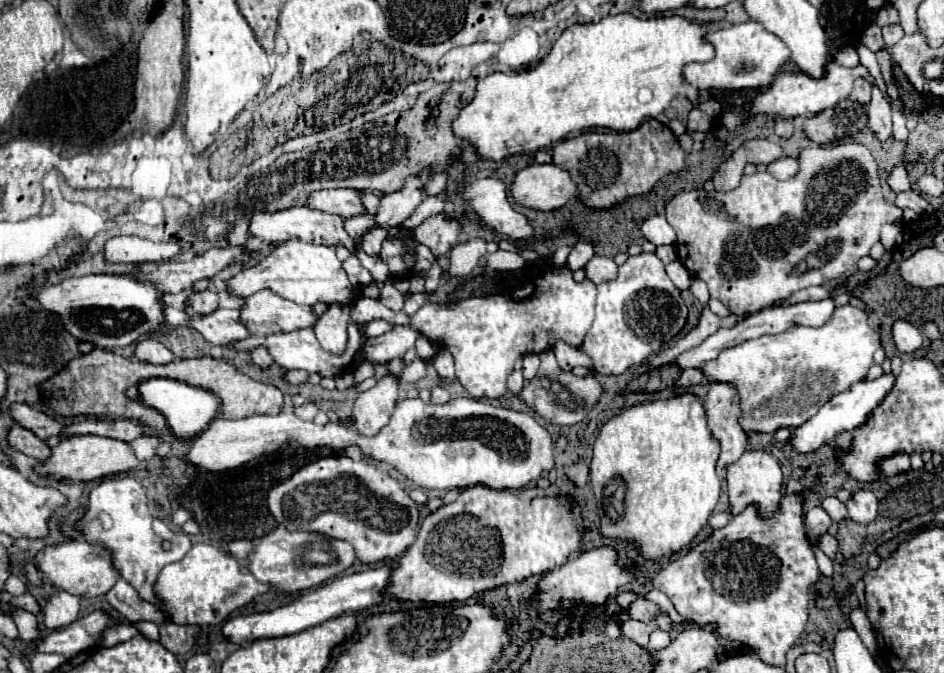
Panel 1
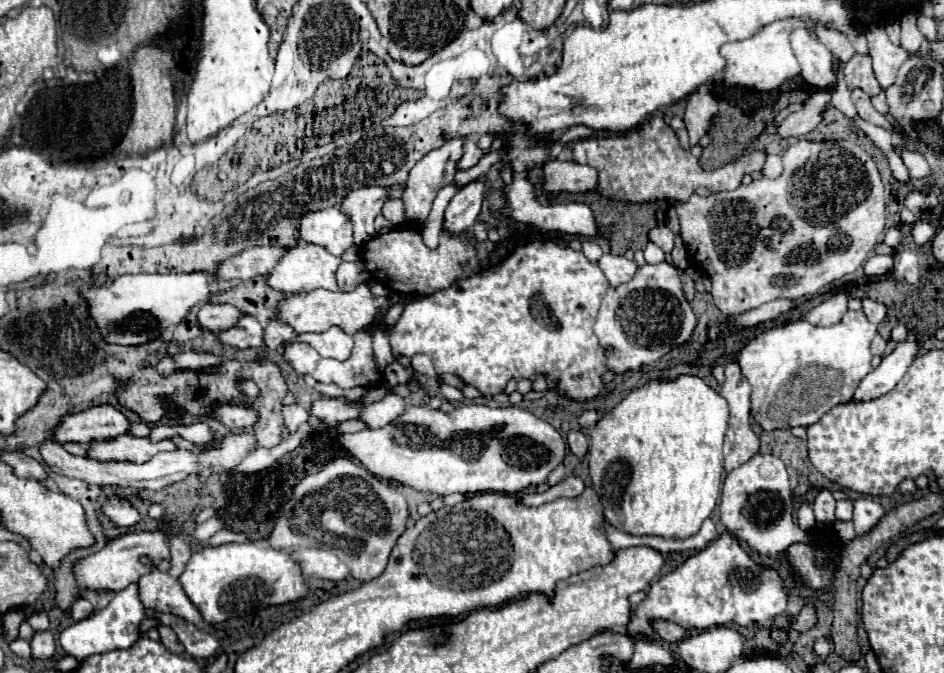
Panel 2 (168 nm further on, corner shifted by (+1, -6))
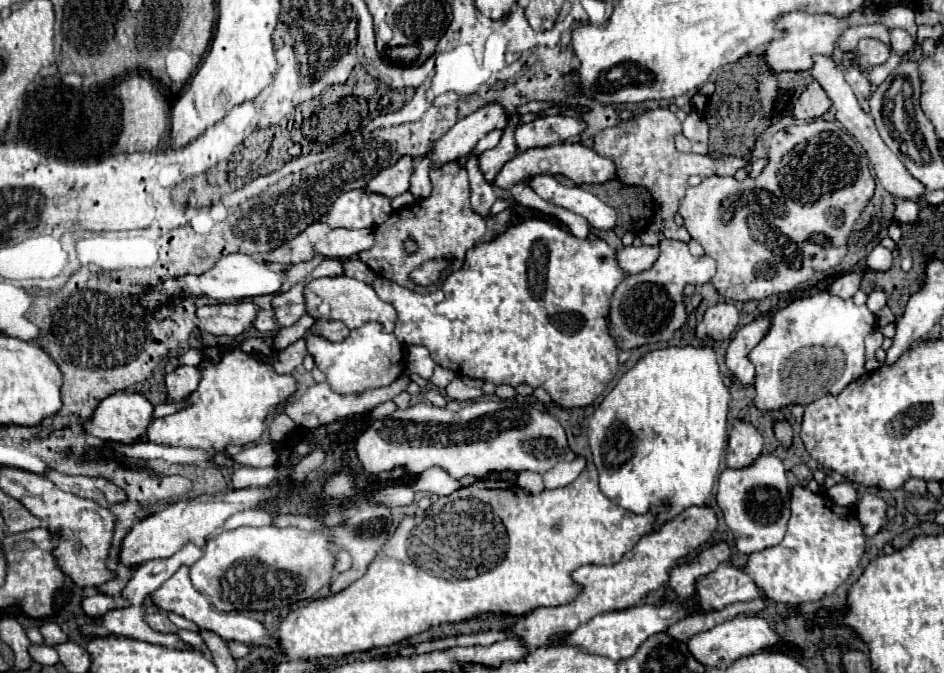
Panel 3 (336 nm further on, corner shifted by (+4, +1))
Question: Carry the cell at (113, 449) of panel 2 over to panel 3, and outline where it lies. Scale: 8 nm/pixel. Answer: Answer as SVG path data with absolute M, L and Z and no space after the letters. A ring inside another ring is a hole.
M242 351L222 353L218 363L202 361L198 369L202 371L202 381L188 397L192 405L176 415L152 421L142 437L144 443L166 447L198 447L204 451L222 451L226 445L252 443L264 433L266 417L296 391L294 377L278 375L272 365L260 363Z

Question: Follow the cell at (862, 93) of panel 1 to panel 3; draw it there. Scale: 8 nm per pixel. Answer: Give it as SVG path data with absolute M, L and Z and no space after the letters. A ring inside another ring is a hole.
M856 67L846 69L846 71L844 71L844 77L846 77L848 85L852 87L856 99L860 101L862 109L868 113L868 111L870 111L868 101L870 101L870 93L872 93L872 91L870 91L870 81L868 81L868 77L866 77L860 69L856 69Z

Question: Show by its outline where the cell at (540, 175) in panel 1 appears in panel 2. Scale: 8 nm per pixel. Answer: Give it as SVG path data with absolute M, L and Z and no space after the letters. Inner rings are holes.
M549 160L543 166L545 190L552 197L562 192L589 192L597 186L597 170L579 162Z

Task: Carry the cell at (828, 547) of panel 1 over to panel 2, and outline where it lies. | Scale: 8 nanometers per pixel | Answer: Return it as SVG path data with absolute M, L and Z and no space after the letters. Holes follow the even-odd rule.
M755 454L749 462L735 468L727 474L721 492L721 522L723 526L737 536L739 540L747 542L763 556L781 554L793 542L811 542L813 536L803 532L793 522L793 498L789 488L789 474L785 464L777 456L763 456Z

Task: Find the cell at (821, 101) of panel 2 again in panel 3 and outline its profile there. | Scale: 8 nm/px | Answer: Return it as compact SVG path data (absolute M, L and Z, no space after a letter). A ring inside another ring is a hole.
M812 81L800 95L800 99L796 101L794 105L794 119L800 119L800 121L808 121L808 119L816 119L816 117L822 117L828 109L830 109L830 99L828 95L824 93L824 89Z

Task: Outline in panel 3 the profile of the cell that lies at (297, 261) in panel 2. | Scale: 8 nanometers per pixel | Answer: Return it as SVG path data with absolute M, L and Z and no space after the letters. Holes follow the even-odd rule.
M334 229L330 237L324 237L314 245L314 253L320 257L352 257L372 247L372 229Z

